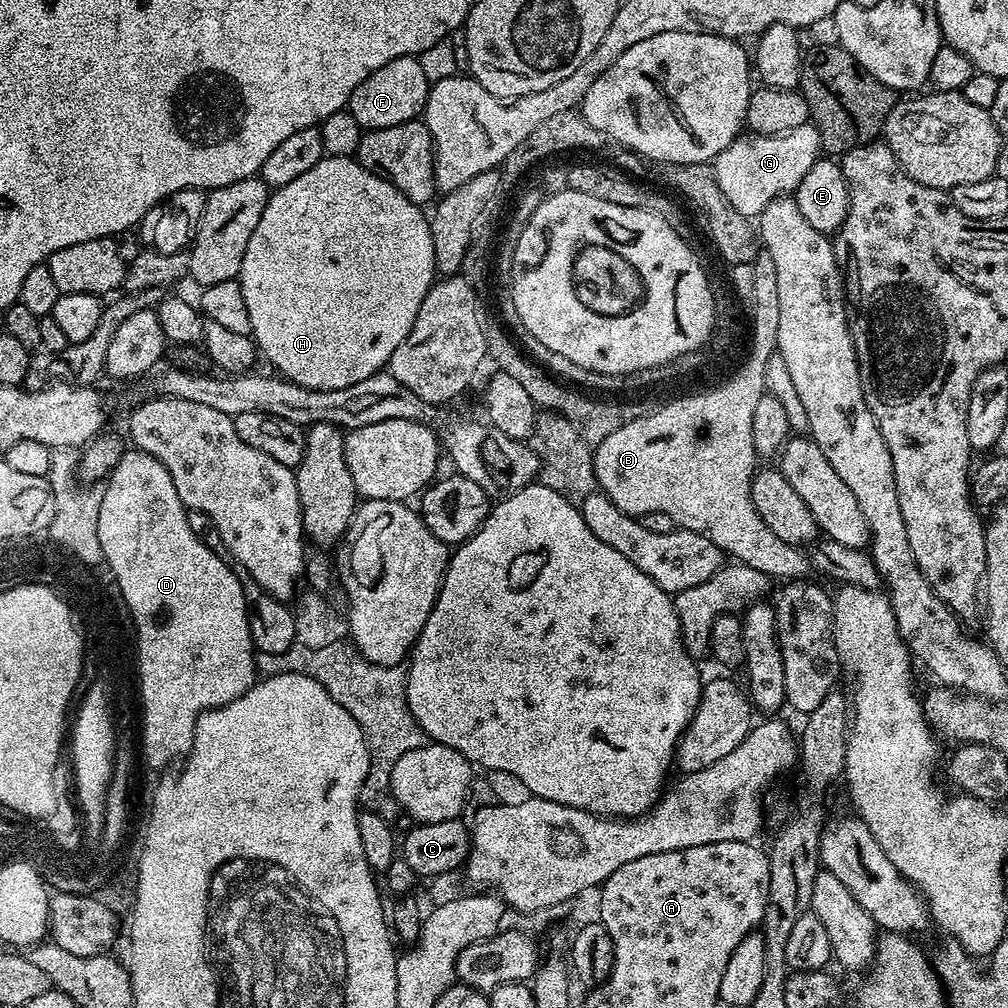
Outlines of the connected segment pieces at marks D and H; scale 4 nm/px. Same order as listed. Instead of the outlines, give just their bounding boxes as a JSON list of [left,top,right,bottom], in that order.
[[98,450,258,768],[238,155,437,390]]

